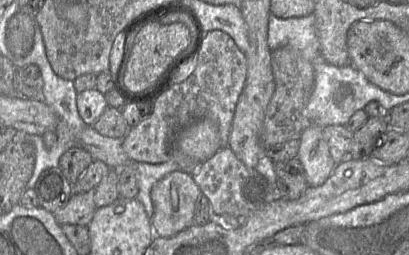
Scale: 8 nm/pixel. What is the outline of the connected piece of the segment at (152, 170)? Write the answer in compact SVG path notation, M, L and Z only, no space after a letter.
M128 162L128 163L133 163L135 167L135 173L136 173L137 184L138 184L138 193L137 193L136 199L142 203L146 214L149 217L152 217L153 205L152 205L152 200L150 196L152 186L157 181L165 177L167 174L176 170L183 170L183 169L181 169L181 167L175 162L164 162L164 163L158 163L158 164L150 164L150 163L144 163L144 162Z

